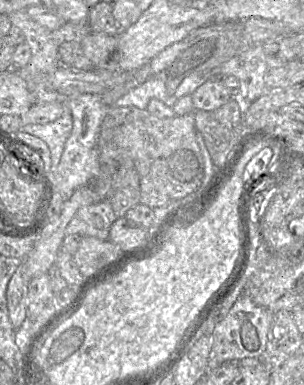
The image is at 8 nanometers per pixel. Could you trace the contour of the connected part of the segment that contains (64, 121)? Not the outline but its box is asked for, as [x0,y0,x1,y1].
[20,110,72,168]

